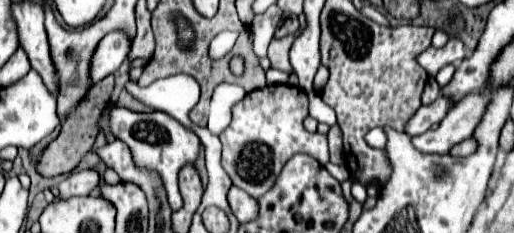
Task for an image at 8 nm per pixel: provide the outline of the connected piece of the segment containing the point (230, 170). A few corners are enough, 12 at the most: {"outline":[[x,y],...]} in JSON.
{"outline":[[266,85],[232,107],[222,167],[254,199],[296,153],[328,163],[308,97]]}

